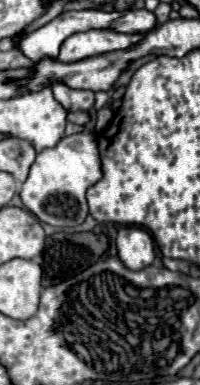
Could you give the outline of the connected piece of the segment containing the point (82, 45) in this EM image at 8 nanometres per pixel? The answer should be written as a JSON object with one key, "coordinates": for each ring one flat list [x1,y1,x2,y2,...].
{"coordinates":[[90,29,84,33,74,33,60,47,58,59,62,63,72,63,72,61,80,61,86,57,102,55,108,51,128,49,130,45,138,43,142,37,144,35,126,35,126,33,110,31,110,29]]}

